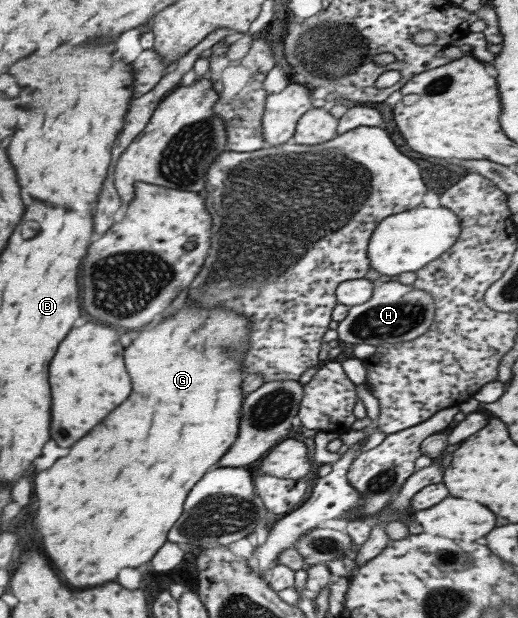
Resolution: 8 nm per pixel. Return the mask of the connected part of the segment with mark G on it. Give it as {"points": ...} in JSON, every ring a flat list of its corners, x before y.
{"points":[[183,306,170,314,167,320,161,320,155,328,147,330,147,332,139,332,139,336,135,338,135,342,131,342,125,352,123,352,123,362,125,362,125,370,131,378,131,396,119,406,115,408,101,424,97,424,91,432,87,432,81,440,77,440,69,454,63,456,61,460,57,460,51,468,37,472,37,476,33,478,33,490,35,490,35,498,37,498,37,508,33,512,33,520,31,520,31,528,35,532,35,536,39,536,39,544,43,554,47,556,47,560,53,564,53,568,61,574,63,582,71,588,85,588,85,586,95,586,95,584,103,584,103,582,111,582,115,578,115,574,119,572,119,568,137,568,145,562,151,560,151,554,155,554,161,544,165,542,167,530,173,526,173,522,181,516,181,506,183,500,189,492,189,488,207,472,209,466,213,466,229,448,229,444,235,440,237,436,237,422,239,422,239,406,241,406,241,381,243,381,244,373,239,368,239,361,247,349,247,335,249,335,249,320,245,316,239,316,233,310,223,310,223,308,201,308,193,306,189,308]]}

